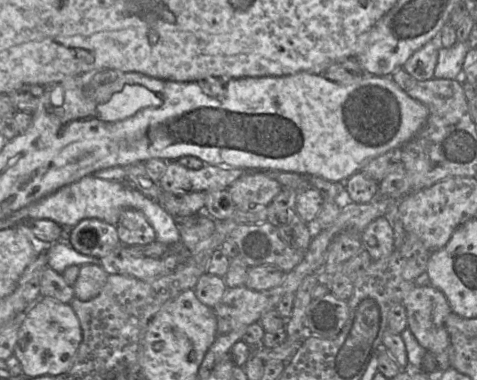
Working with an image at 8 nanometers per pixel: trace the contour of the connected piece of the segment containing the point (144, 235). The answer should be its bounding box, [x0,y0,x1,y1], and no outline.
[116,209,156,245]

